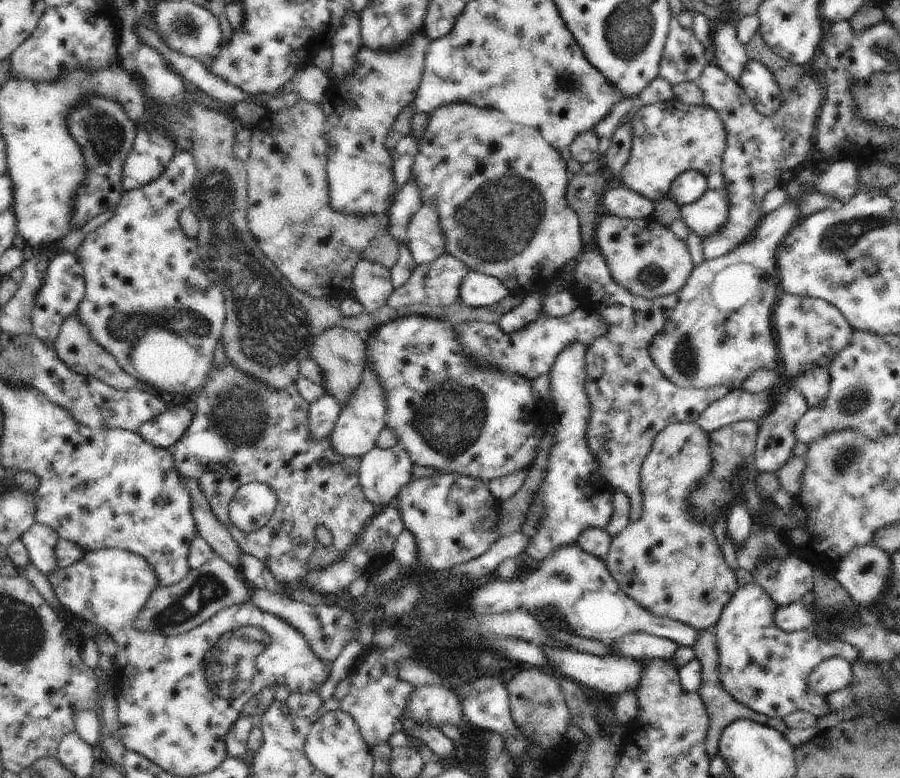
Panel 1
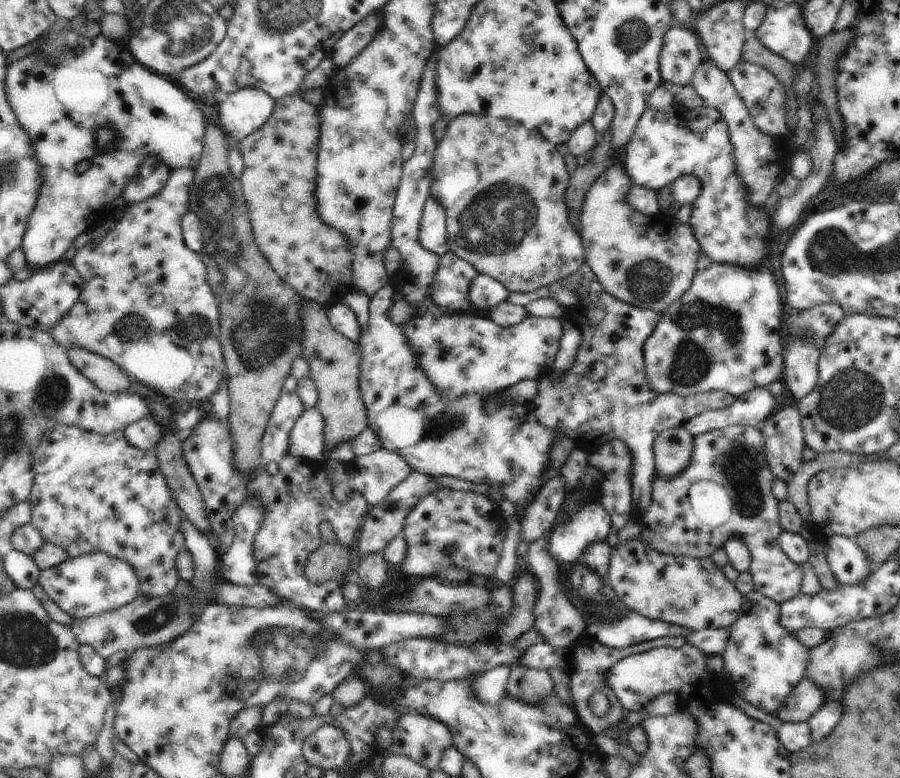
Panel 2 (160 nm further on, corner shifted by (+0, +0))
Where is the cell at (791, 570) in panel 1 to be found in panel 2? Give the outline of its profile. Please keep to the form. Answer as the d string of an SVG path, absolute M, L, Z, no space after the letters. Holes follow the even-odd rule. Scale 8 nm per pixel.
M731 425L696 436L690 466L674 478L655 477L652 484L652 502L646 514L637 512L635 516L641 526L644 544L652 546L664 555L710 558L716 548L722 548L732 536L738 536L750 550L751 562L748 572L754 580L754 590L774 600L778 605L787 602L801 593L805 564L796 564L790 560L778 542L783 528L779 518L780 501L772 492L774 480L775 477L766 462L764 436L760 427Z

